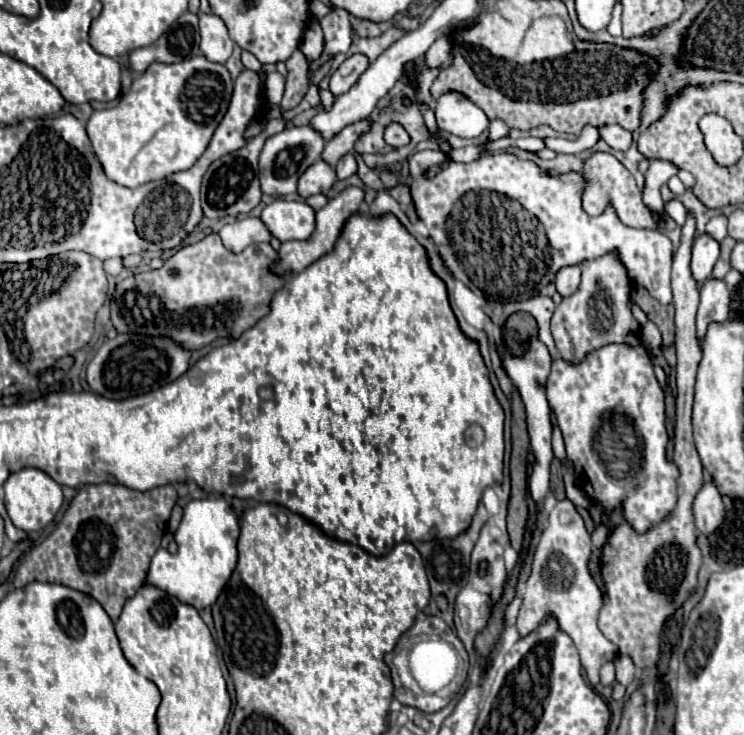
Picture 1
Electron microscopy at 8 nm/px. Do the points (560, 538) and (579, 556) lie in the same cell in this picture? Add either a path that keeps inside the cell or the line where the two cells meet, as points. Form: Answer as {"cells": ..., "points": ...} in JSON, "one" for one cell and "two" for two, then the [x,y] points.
{"cells":"one","points":[[568,550]]}

